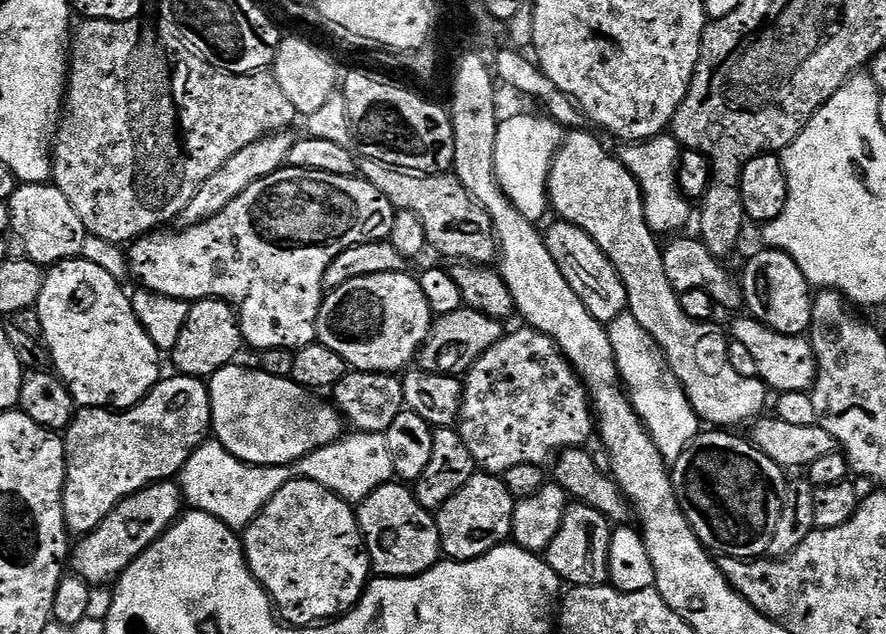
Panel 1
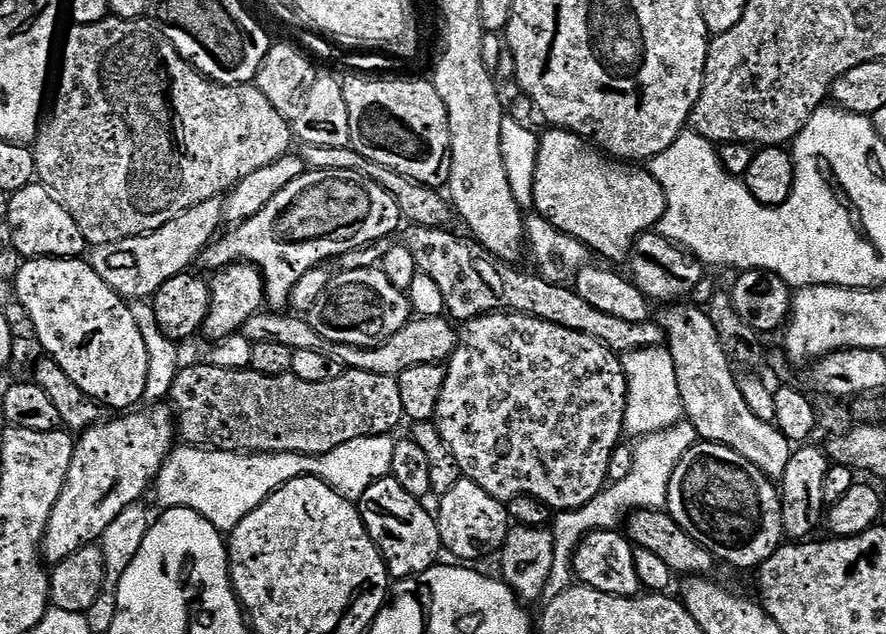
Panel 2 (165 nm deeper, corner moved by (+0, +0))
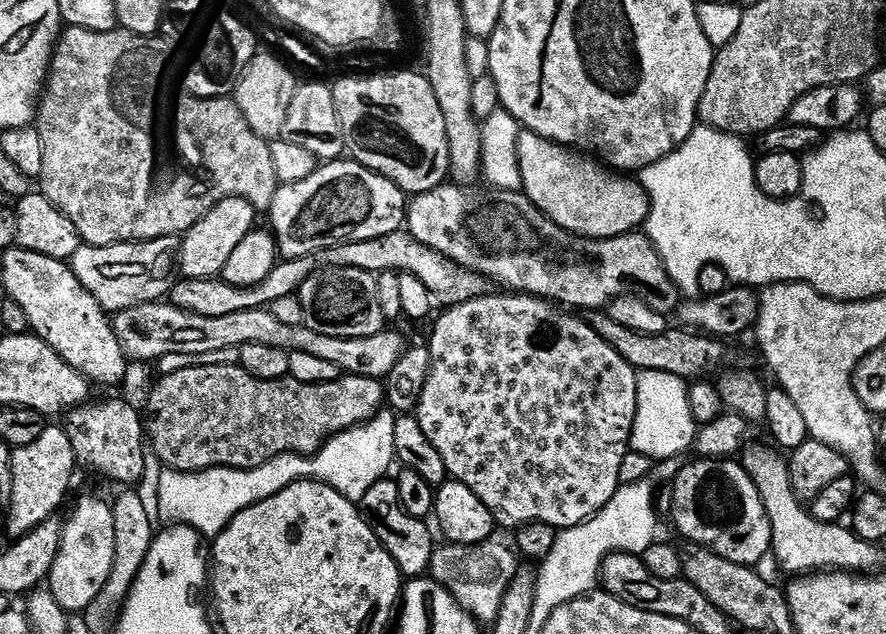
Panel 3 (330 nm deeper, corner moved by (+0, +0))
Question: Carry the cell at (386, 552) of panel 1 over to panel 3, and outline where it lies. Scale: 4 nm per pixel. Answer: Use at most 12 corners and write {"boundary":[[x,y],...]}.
{"boundary":[[395,479],[370,486],[358,508],[405,577],[429,571],[425,521],[406,514]]}

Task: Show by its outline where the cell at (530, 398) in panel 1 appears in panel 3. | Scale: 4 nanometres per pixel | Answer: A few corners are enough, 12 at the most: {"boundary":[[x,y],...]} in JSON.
{"boundary":[[478,295],[414,415],[493,521],[620,489],[638,373],[587,319]]}

